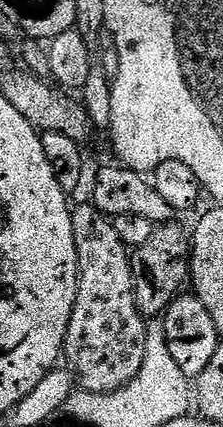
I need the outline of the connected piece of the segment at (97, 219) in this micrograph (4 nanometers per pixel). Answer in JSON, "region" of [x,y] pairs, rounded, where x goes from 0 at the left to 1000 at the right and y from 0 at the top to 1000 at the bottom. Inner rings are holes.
{"region":[[[413,475],[323,489],[323,539],[350,588],[359,658],[341,665],[341,707],[314,738],[305,773],[278,820],[300,862],[336,878],[363,913],[386,918],[507,920],[583,897],[637,864],[655,836],[655,789],[668,754],[610,717],[610,672],[592,637],[592,604],[574,576],[529,560],[529,541],[489,506]]]}

